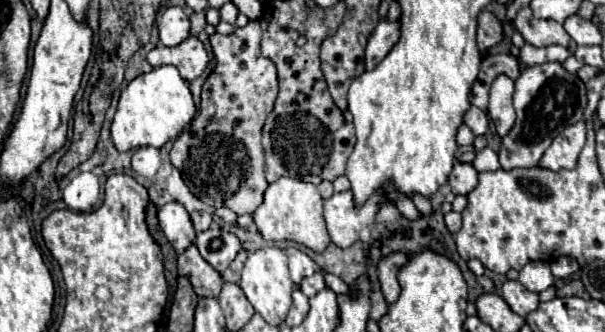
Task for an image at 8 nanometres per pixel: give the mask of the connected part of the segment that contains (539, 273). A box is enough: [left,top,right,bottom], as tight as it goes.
[518,262,554,292]

